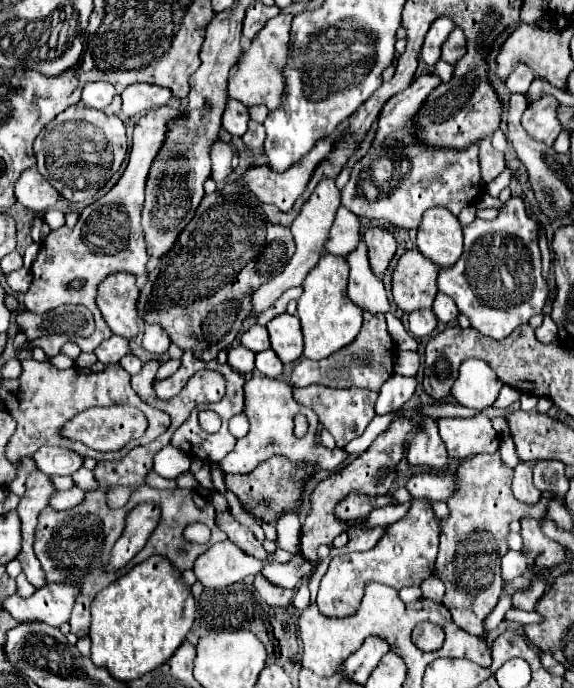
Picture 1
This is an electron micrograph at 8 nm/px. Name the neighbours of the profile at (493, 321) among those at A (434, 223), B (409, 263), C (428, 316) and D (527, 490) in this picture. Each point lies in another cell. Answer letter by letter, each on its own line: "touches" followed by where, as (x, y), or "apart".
A: touches (461, 254)
B: touches (436, 281)
C: apart
D: apart

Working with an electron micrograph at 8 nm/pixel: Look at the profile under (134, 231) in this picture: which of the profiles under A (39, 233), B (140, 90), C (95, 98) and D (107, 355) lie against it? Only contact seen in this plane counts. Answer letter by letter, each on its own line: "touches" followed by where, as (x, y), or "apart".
A: touches (45, 237)
B: touches (150, 111)
C: apart
D: touches (101, 343)

